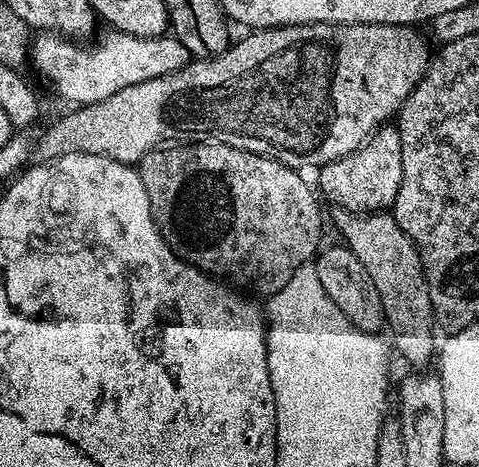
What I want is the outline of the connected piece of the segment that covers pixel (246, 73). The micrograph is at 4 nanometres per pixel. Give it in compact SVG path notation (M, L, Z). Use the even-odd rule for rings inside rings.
M302 23L292 27L268 27L255 29L243 40L232 42L227 50L222 51L209 59L196 58L188 61L177 73L165 73L161 77L153 77L149 81L141 81L137 85L129 85L119 92L113 93L113 97L105 97L105 101L85 103L71 109L68 115L60 117L56 123L51 124L47 132L40 137L39 143L34 144L33 155L36 160L50 161L60 159L66 155L100 155L109 157L118 163L128 165L138 164L139 160L149 151L154 151L164 145L182 145L184 143L205 143L208 140L216 143L224 143L233 149L241 149L249 153L267 155L286 167L304 169L312 167L318 169L324 167L329 161L337 161L349 153L353 153L366 141L367 138L378 131L388 121L394 120L403 103L413 93L413 89L421 81L421 77L427 72L427 65L433 58L433 51L427 48L427 43L418 35L414 26L398 27L388 23Z

